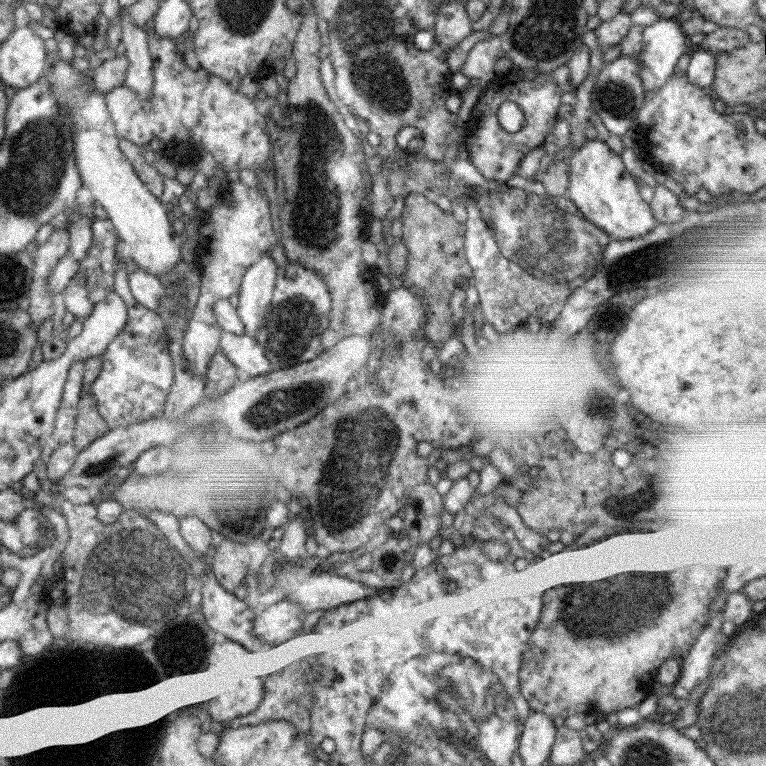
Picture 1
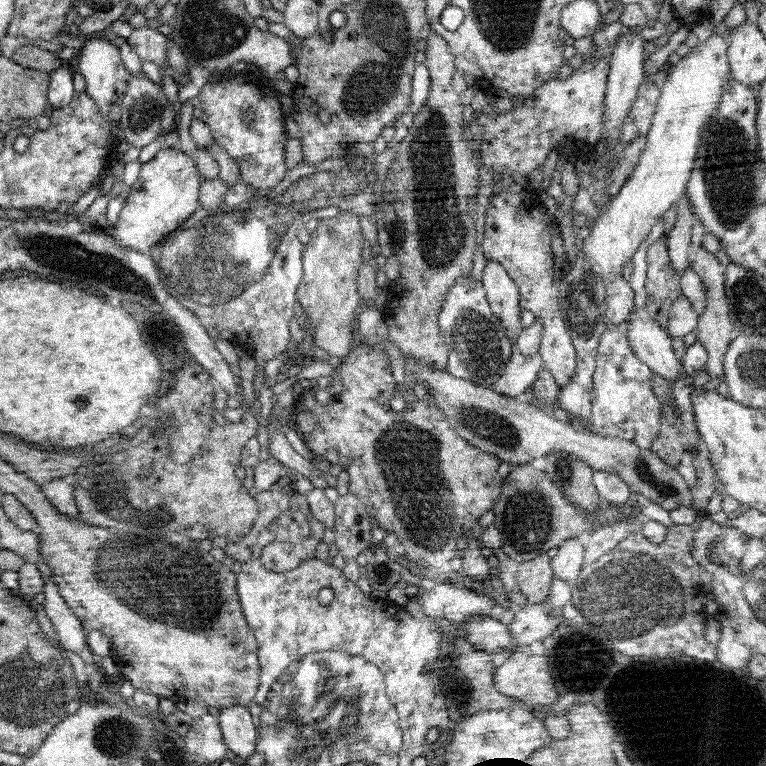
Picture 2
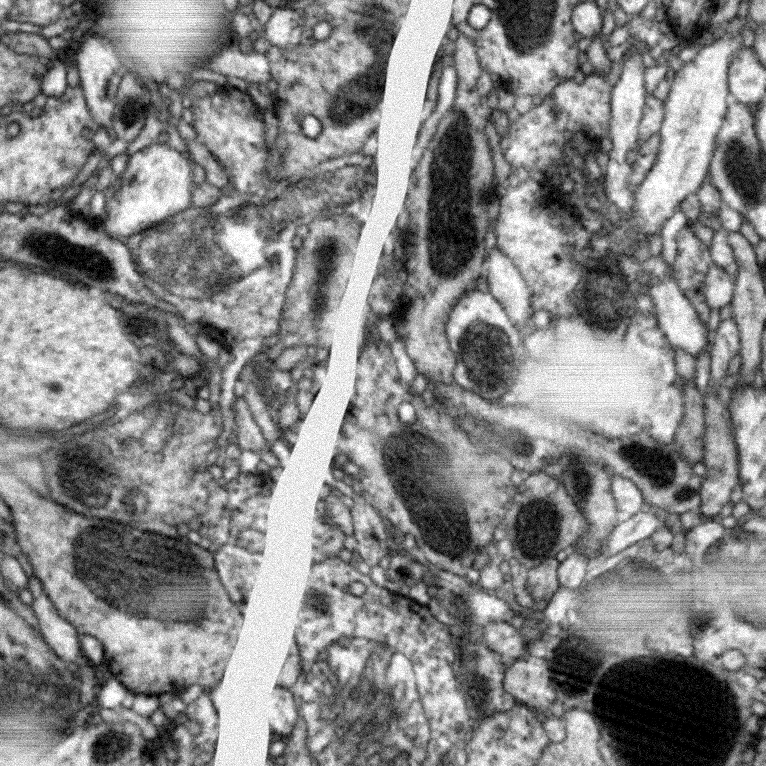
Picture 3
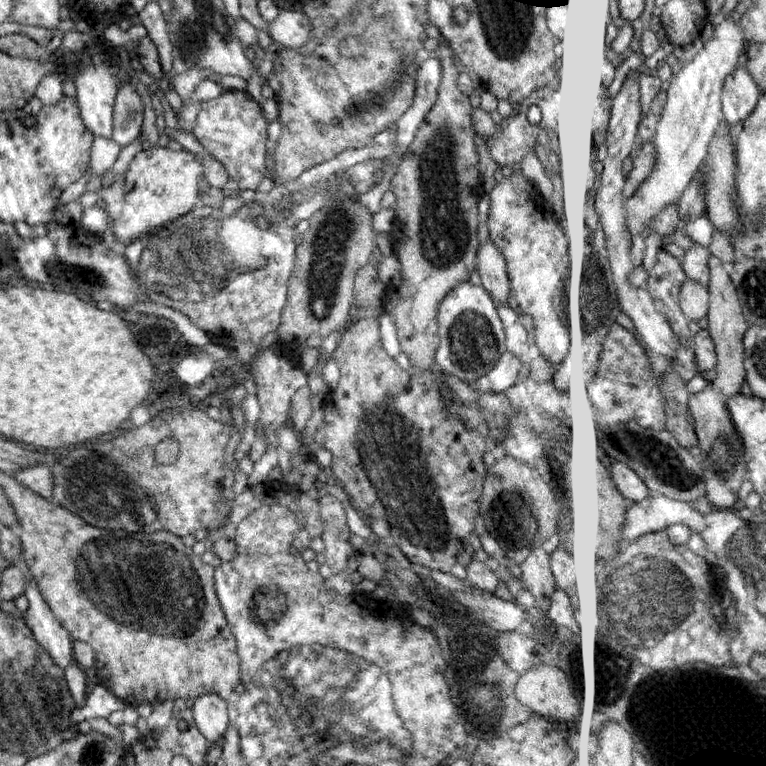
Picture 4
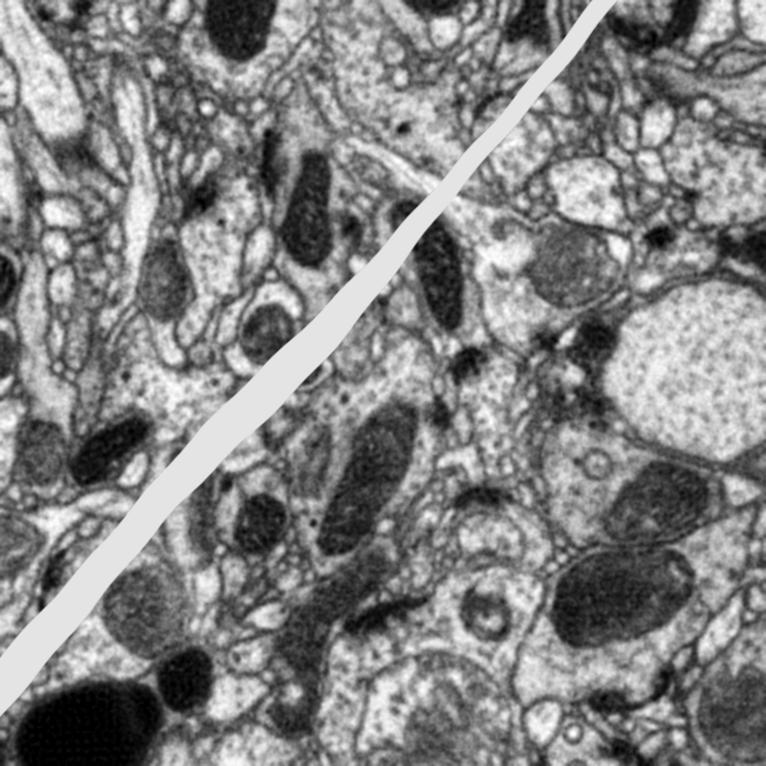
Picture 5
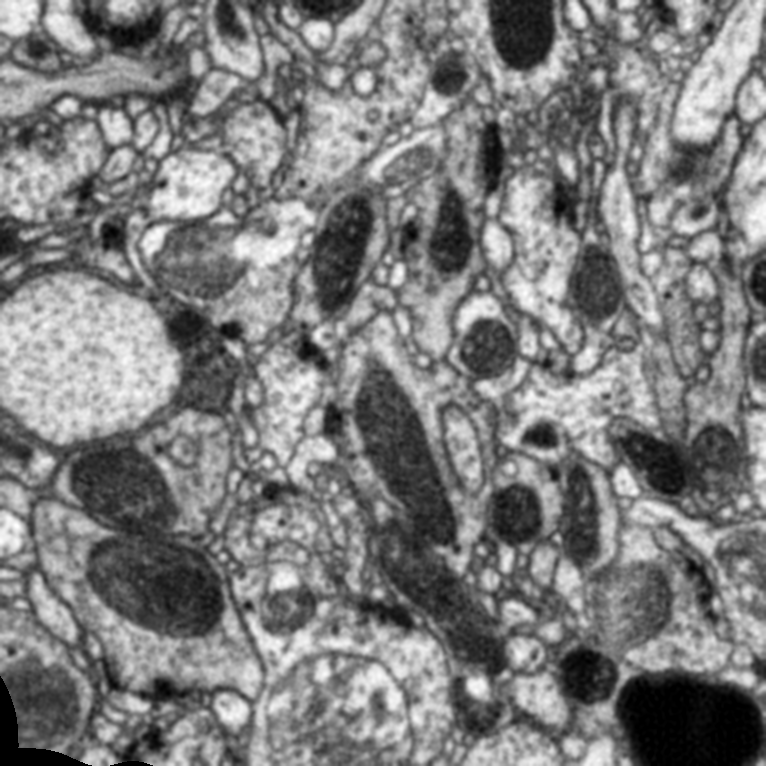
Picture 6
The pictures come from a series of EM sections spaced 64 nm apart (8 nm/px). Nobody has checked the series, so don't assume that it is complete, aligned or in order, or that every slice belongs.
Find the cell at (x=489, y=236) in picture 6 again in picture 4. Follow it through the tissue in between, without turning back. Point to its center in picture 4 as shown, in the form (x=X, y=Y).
(x=490, y=266)

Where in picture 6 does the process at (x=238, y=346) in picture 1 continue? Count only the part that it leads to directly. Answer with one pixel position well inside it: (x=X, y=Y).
(x=491, y=390)

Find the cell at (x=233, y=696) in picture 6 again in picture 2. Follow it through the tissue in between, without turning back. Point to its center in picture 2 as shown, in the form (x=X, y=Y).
(x=236, y=730)

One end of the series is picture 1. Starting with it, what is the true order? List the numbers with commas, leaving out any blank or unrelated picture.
1, 2, 3, 4, 5, 6

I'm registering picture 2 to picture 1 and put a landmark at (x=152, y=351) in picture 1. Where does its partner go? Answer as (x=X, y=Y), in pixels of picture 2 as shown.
(x=606, y=373)

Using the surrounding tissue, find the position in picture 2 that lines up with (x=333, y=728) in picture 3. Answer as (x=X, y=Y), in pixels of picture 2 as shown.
(x=296, y=750)

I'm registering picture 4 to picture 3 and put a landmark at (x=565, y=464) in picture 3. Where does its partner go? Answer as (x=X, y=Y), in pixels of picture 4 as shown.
(x=535, y=447)

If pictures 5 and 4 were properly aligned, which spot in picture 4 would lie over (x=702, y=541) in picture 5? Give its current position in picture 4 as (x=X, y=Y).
(x=66, y=524)

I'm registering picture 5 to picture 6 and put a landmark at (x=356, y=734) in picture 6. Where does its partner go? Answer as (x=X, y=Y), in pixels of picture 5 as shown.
(x=413, y=738)

